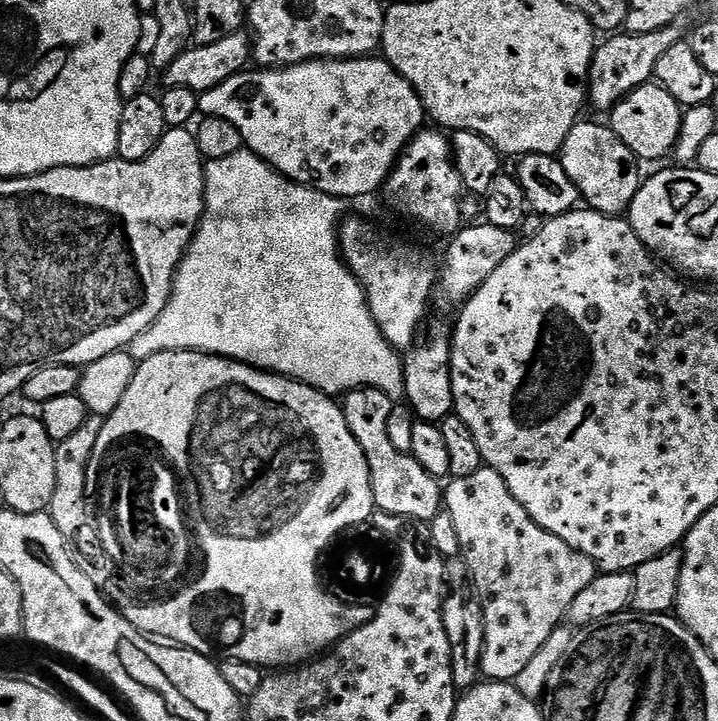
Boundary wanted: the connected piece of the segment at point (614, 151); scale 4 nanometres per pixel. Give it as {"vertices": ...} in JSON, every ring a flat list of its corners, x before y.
{"vertices":[[577,122,570,130,566,142,559,150,559,162,566,170,566,174,570,174,570,182,574,182,574,186,580,192,581,201,587,207,594,212,601,212,607,216,623,217,627,213,628,207,634,202,642,183,642,175,640,176,641,161,636,159,636,155,628,149,626,142,622,142,622,138,618,138,618,134,614,134,607,123,584,123]]}

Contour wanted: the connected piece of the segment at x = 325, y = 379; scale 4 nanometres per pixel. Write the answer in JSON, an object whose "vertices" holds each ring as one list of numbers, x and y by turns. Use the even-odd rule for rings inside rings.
{"vertices":[[247,150,230,154,230,158,207,161,204,165,204,216,200,220,199,228,196,229,196,235,192,237,192,244,180,261,180,269,176,271,176,279,172,281,172,296,168,300,168,305,145,332,138,334,138,338,134,338,130,351,121,350,106,354,106,358,98,358,98,362,87,365,81,371,78,395,82,398,82,402,86,402,89,413,102,417,111,414,118,406,118,402,122,402,122,394,126,394,126,386,130,386,134,378,137,358,163,352,207,352,210,356,239,360,241,364,250,364,254,368,287,376,290,380,299,380,301,384,309,384,311,388,317,388,319,392,327,392,333,398,353,392,356,388,377,388,385,392,392,401,403,401,405,399,404,362,401,353,388,343,382,330,377,326,368,305,364,287,356,281,356,276,344,263,341,249,338,247,338,229,342,224,340,204,341,201,335,196,327,196,325,192,287,180,285,176,275,172,265,160]]}

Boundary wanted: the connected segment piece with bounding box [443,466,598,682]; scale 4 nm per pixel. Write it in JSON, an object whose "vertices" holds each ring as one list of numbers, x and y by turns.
{"vertices":[[487,466,480,468,478,474,470,478,449,479,443,489,443,507,454,518,454,527,458,529,460,556,466,562,468,573,476,585,476,591,484,605,484,649,482,650,481,673,492,682,514,682,526,662,542,650,546,638,565,623,570,606,598,574,596,564,586,554,566,546,562,538,554,538,510,494,502,474]]}

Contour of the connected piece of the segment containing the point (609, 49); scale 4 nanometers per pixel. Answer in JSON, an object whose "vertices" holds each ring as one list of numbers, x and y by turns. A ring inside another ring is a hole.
{"vertices":[[680,26,654,30,650,34,634,36,631,34,616,34,599,45,592,59,592,70,588,75,588,100,604,114,611,113,612,107,622,98,626,98,634,89,649,83,656,75,658,58,670,50,670,46,681,43,686,32],[624,35,624,36,620,36]]}

